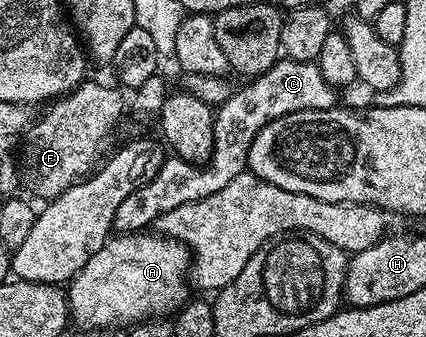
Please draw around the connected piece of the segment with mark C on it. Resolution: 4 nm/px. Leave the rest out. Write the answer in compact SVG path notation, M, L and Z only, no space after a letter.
M280 58L275 65L259 76L248 79L247 84L236 87L235 93L223 104L214 109L215 125L213 126L213 148L211 159L204 164L191 164L180 156L171 154L164 159L161 170L153 182L133 190L121 206L117 206L115 228L123 234L139 234L150 229L161 214L177 210L189 202L209 198L217 190L229 186L233 178L248 171L247 159L249 146L253 138L269 122L285 114L297 114L301 110L329 110L336 107L336 88L321 74L318 63L297 62Z

